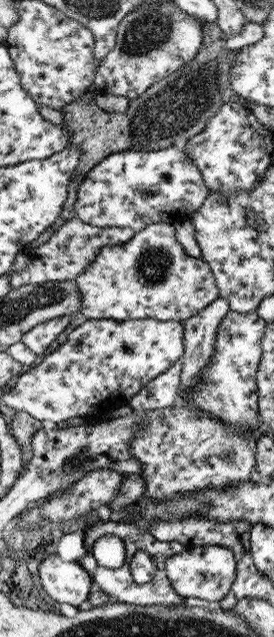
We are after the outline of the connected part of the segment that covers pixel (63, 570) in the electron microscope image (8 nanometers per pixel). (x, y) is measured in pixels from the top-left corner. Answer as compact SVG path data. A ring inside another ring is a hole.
M57 554L48 555L40 563L38 572L44 591L54 601L76 608L86 604L93 582L80 563L63 561Z

